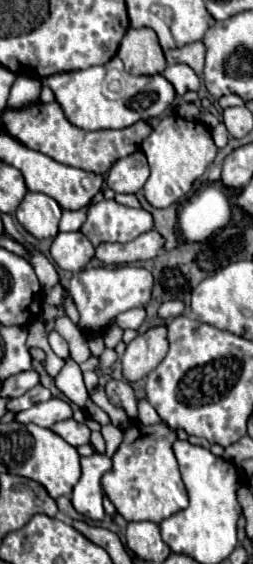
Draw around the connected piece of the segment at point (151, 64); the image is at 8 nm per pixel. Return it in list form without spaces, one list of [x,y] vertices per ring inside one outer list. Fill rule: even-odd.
[[[129,28],[121,40],[117,56],[129,74],[159,74],[165,70],[163,50],[151,28]]]

